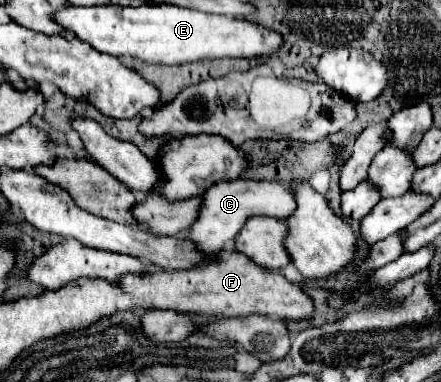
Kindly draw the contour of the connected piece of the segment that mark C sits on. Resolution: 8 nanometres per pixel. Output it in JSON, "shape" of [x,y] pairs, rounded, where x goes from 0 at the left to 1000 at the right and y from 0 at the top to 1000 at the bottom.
{"shape":[[[524,471],[492,476],[474,487],[456,508],[456,550],[442,581],[429,597],[429,628],[442,639],[451,660],[492,660],[492,654],[528,654],[528,628],[551,597],[551,581],[565,565],[615,565],[615,571],[651,571],[669,550],[669,513],[660,508],[655,482],[642,476],[605,476],[605,471]]]}

